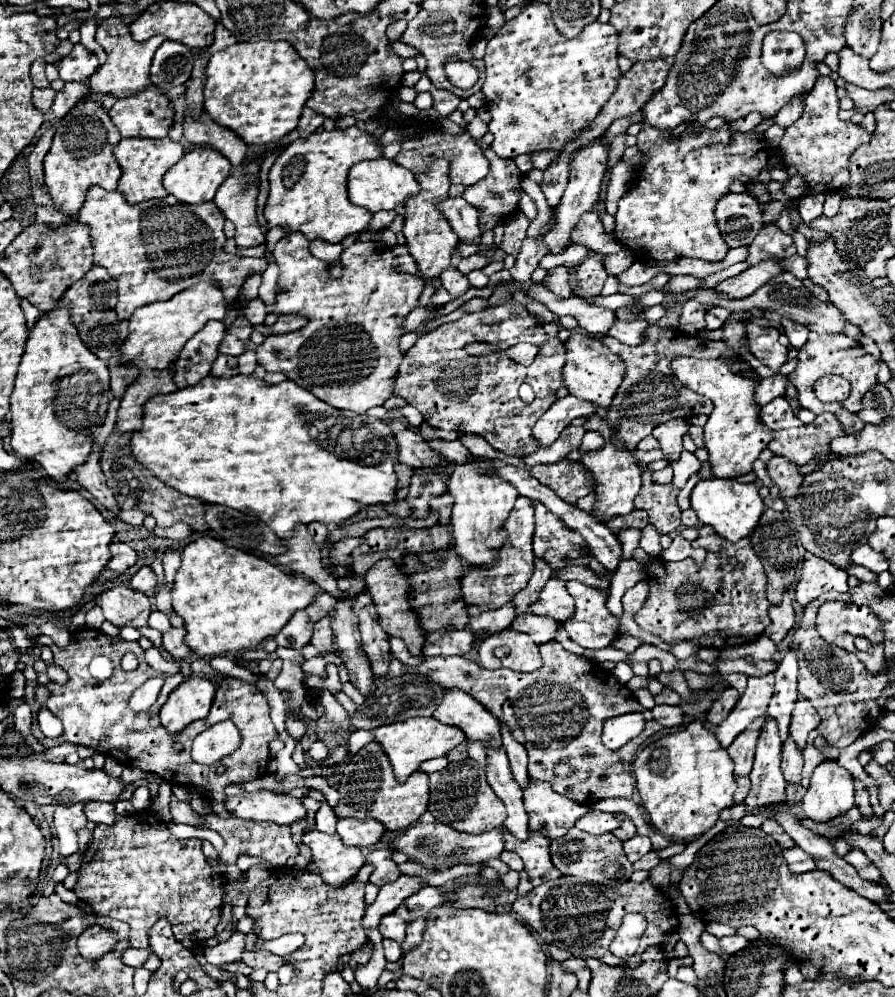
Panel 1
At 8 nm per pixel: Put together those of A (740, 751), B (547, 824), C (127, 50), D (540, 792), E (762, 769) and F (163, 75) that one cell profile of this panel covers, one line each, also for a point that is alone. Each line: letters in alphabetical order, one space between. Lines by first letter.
A
B D
C
E
F

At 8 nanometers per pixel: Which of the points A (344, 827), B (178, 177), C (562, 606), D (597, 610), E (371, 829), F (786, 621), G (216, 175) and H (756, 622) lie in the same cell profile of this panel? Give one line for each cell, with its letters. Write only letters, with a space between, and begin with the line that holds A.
A E
B G
C
D
F
H

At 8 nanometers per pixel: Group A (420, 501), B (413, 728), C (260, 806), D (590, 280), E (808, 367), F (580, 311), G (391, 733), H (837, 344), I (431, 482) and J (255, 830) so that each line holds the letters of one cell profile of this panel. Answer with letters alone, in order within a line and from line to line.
A I
B G
C
D
E H
F
J

